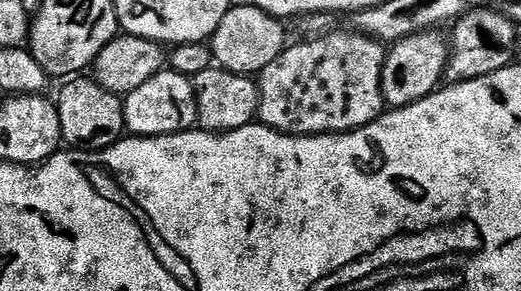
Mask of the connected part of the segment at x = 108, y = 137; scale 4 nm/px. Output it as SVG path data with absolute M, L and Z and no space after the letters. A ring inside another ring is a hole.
M89 76L70 77L62 86L65 87L55 94L55 101L59 112L61 136L66 147L102 150L121 141L126 133L122 95L113 94Z

